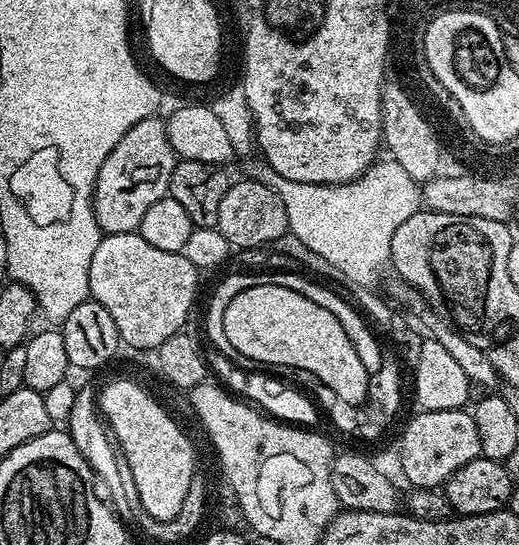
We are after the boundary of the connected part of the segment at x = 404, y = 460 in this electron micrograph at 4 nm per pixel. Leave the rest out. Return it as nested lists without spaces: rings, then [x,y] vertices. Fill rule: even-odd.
[[[420,410],[407,423],[403,436],[397,442],[402,468],[412,488],[442,488],[461,465],[469,465],[469,461],[480,458],[479,438],[475,416],[470,410],[458,411],[425,411]]]

